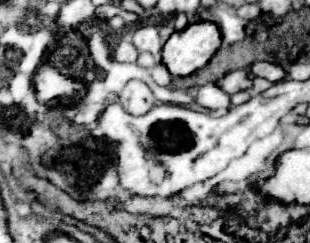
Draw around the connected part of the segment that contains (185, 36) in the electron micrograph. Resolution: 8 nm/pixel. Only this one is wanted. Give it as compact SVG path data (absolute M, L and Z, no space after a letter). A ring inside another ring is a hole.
M206 20L190 24L168 38L162 48L162 64L172 76L190 76L208 64L220 44L222 36L216 24Z

